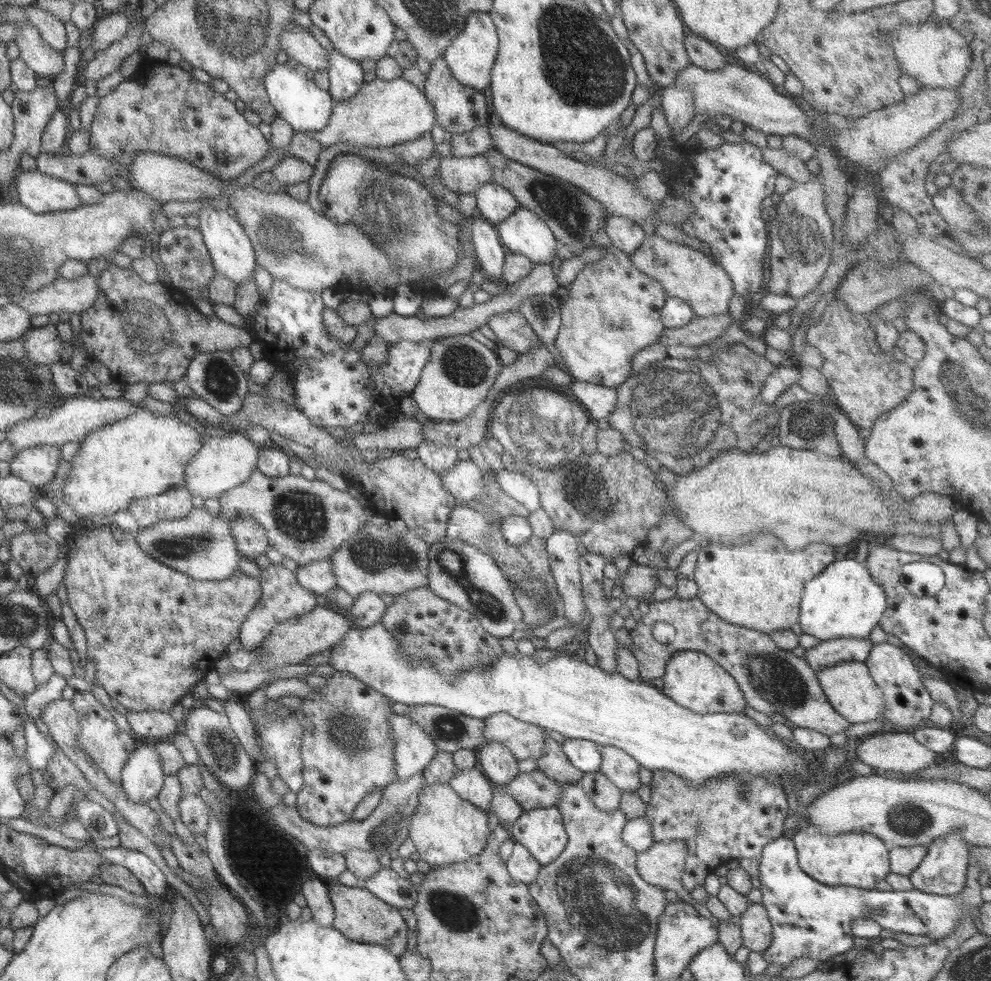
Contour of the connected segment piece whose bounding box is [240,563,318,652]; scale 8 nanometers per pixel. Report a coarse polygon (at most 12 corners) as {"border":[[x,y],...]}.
{"border":[[280,563],[261,570],[263,598],[243,624],[254,652],[279,623],[311,612],[316,594]]}

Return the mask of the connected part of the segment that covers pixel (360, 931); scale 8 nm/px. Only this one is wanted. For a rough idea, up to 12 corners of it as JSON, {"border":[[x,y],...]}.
{"border":[[329,883],[332,928],[403,955],[399,908],[363,886]]}

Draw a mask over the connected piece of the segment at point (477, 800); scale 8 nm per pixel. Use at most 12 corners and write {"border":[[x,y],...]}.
{"border":[[477,765],[448,783],[462,800],[487,813],[492,781]]}

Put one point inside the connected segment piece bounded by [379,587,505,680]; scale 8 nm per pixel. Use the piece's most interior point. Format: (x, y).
(453, 639)

